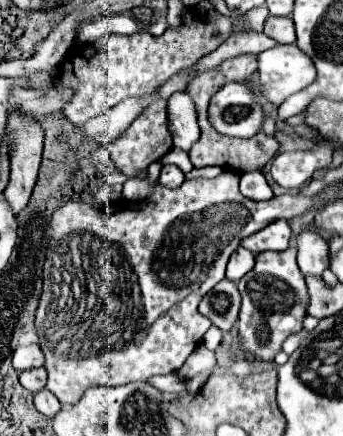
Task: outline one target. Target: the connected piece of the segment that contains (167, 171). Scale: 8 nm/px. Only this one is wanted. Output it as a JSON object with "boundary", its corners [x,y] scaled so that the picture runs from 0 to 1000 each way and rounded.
{"boundary":[[[478,378],[472,383],[472,397],[466,397],[466,420],[507,433],[507,429],[525,429],[536,420],[536,397],[513,383],[513,378]]]}

